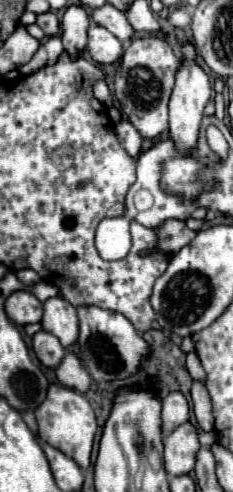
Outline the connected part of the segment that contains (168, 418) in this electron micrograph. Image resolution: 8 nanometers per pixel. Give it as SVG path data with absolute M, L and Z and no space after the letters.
M181 392L167 394L163 402L163 434L171 434L179 424L189 420L189 402Z

